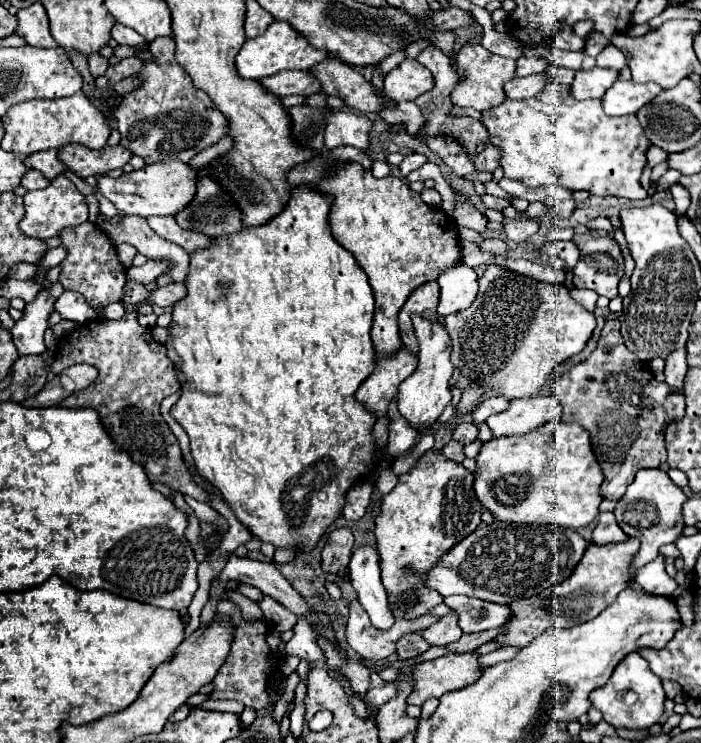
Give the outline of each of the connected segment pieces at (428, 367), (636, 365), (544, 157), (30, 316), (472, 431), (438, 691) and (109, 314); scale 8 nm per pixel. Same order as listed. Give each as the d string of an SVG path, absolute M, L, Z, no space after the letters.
M412 316L412 322L416 326L416 338L420 344L418 368L398 388L398 410L412 428L422 430L434 424L438 416L444 412L444 408L450 404L452 394L448 380L454 372L454 366L450 362L450 338L446 328L440 322L430 322L420 316Z
M614 318L602 328L598 348L590 358L558 378L552 392L562 402L562 420L578 422L590 434L592 450L604 474L600 492L614 502L624 496L640 468L658 468L666 462L666 426L684 416L682 392L672 392L664 382L658 382L648 364L628 352L620 336L620 322Z
M548 84L544 92L528 100L506 100L504 104L484 112L482 124L490 132L490 142L502 148L502 170L506 178L520 180L526 186L558 184L568 190L590 190L598 196L620 196L630 200L644 200L648 192L640 184L646 166L646 148L650 140L640 128L636 116L610 118L604 114L600 100L574 100L568 84Z
M40 292L32 304L26 304L22 320L18 320L10 330L18 356L34 356L46 350L44 332L48 328L46 320L52 312L52 306L54 298L46 292Z
M460 422L454 426L454 432L452 432L454 440L462 442L462 444L468 444L472 442L476 436L478 436L478 428L474 424L468 424L468 422Z
M448 654L430 662L420 662L412 670L412 692L408 694L408 704L422 706L428 698L440 698L446 692L464 688L480 678L478 656L468 654Z
M117 302L109 304L104 310L100 310L99 313L106 319L118 320L124 315L125 310L122 303Z

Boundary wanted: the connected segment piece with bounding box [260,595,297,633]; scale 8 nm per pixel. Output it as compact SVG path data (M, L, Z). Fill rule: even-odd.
M264 595L260 607L268 624L280 633L292 629L297 622L297 617L293 613L268 595Z

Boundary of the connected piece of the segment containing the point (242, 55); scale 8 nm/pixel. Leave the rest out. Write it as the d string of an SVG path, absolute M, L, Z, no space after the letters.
M272 22L268 26L268 30L264 34L260 34L258 38L252 38L252 40L246 40L236 56L236 70L240 76L244 74L254 74L254 76L244 76L248 80L260 80L264 76L274 76L282 70L288 70L288 66L292 70L308 70L312 68L314 64L322 62L324 60L324 54L322 50L316 50L312 48L302 36L298 36L298 32L286 24L286 22Z

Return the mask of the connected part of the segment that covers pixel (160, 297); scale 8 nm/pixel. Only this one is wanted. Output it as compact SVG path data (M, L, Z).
M166 284L162 288L156 288L150 292L148 300L152 306L162 306L162 308L168 308L168 306L174 306L178 300L182 300L186 296L186 288L184 284Z

